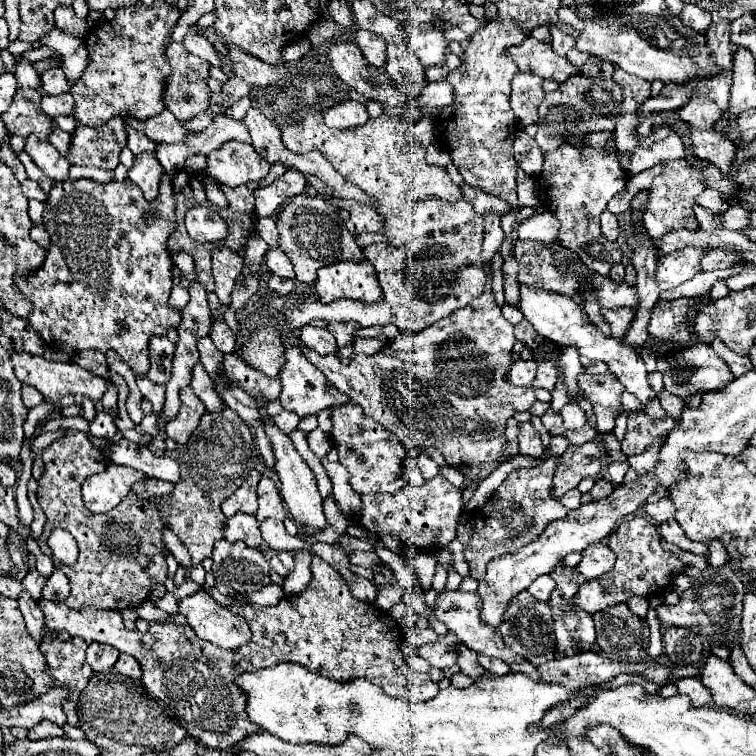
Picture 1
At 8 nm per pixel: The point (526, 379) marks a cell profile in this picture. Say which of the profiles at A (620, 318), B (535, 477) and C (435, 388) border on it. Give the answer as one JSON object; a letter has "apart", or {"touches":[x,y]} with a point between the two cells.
{"A":"apart","B":"apart","C":{"touches":[512,382]}}

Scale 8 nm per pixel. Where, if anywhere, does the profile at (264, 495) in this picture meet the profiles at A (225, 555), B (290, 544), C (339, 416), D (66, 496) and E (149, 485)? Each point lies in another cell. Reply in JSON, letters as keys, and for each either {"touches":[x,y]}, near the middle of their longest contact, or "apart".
{"A":"apart","B":{"touches":[272,518]},"C":"apart","D":"apart","E":"apart"}

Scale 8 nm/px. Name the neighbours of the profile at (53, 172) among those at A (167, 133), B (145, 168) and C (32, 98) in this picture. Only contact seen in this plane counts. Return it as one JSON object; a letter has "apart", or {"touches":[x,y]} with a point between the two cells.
{"A":"apart","B":"apart","C":{"touches":[36,137]}}

